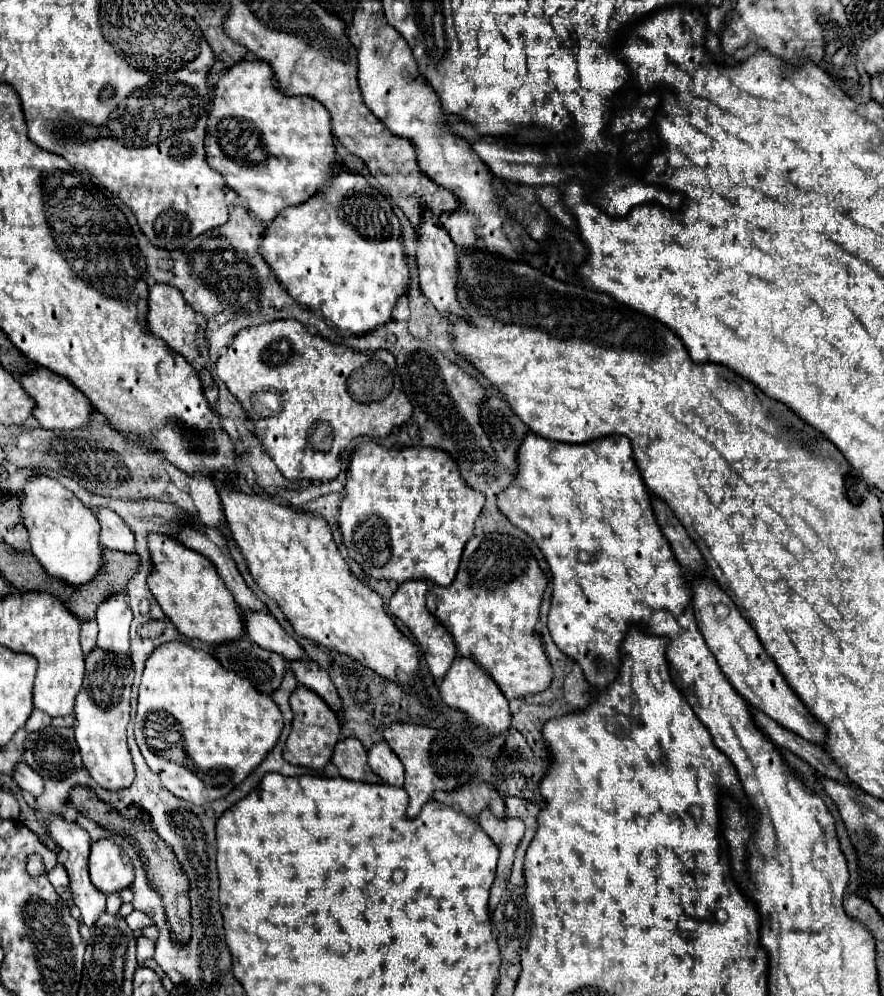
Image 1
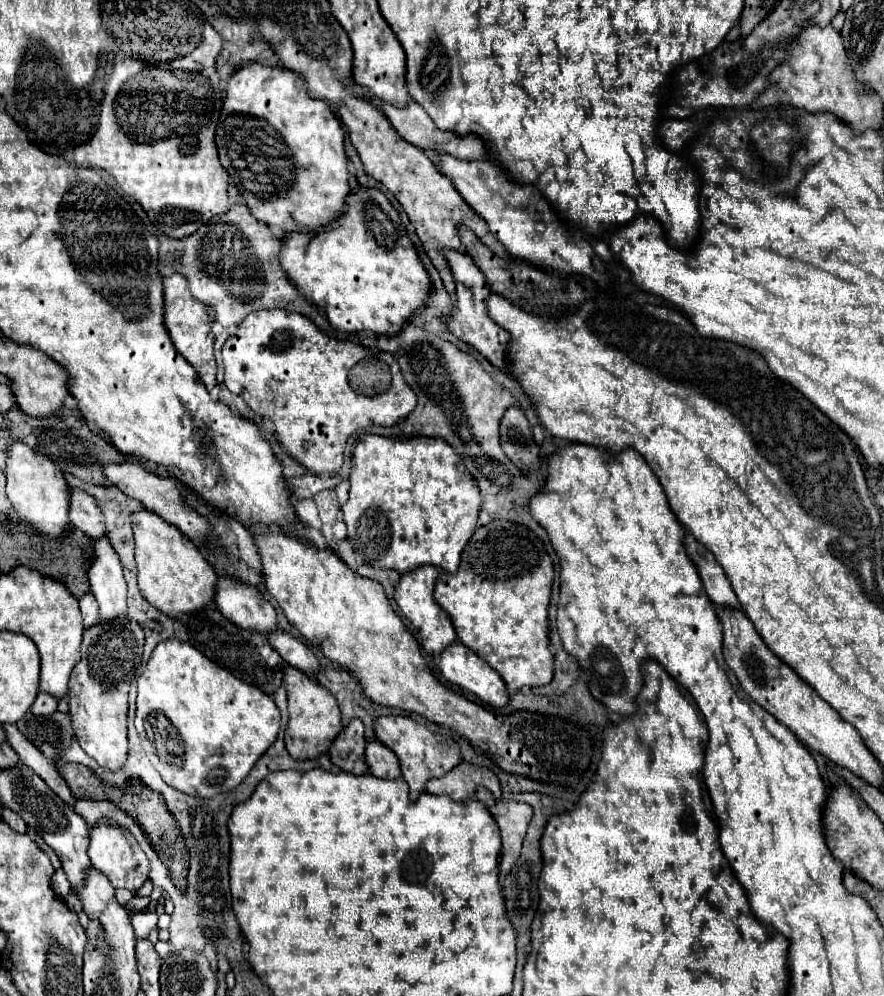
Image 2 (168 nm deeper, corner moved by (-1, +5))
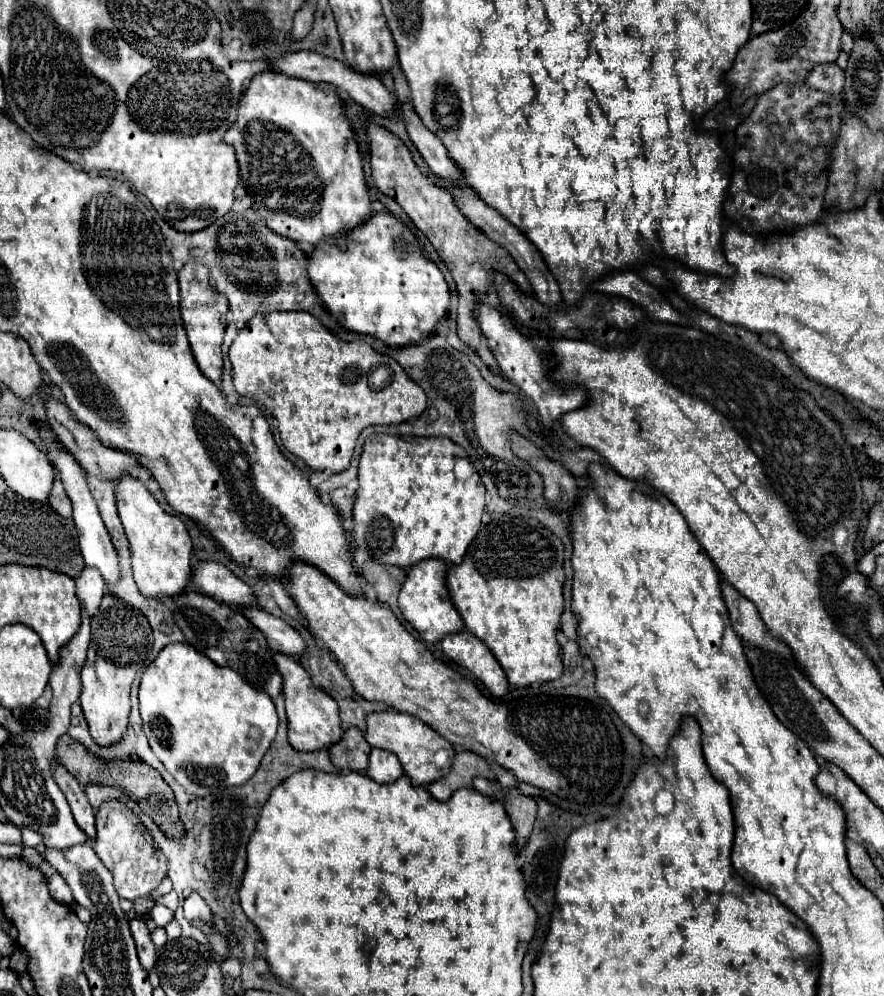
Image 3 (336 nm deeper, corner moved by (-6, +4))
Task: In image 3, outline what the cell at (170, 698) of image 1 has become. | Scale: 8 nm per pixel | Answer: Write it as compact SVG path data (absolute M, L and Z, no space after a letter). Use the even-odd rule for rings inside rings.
M187 643L167 645L145 669L139 685L139 709L155 757L187 793L197 797L247 783L279 727L267 693L253 689L229 667L211 663Z

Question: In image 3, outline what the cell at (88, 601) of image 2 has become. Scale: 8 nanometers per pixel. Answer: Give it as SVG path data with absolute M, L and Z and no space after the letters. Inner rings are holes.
M85 567L81 577L77 577L75 581L77 581L77 597L79 597L79 601L83 603L87 615L93 617L95 611L99 609L99 603L101 603L103 595L105 595L105 583L97 575L97 571L89 569L89 567Z

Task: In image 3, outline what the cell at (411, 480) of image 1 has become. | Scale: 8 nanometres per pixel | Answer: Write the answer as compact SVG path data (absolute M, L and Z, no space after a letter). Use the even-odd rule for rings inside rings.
M385 433L369 437L359 457L359 489L353 505L355 549L365 551L373 561L403 569L429 557L443 559L449 565L461 563L469 543L479 531L481 515L485 511L485 487L476 469L467 481L459 481L453 475L455 459L465 456L465 451L447 437L415 437L409 441Z

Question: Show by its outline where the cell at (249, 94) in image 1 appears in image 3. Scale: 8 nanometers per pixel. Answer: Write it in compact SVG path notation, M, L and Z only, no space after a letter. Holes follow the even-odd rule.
M263 71L251 79L237 109L237 121L225 133L225 143L237 153L239 175L257 213L267 213L267 227L291 241L315 245L343 231L351 231L371 215L371 199L363 175L363 163L351 125L341 113L335 87L289 77L279 71Z

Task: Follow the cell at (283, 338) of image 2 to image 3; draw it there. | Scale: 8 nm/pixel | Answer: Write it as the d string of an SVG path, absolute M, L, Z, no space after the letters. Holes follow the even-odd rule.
M289 311L289 313L267 313L267 315L255 315L245 329L235 337L235 341L229 347L229 359L233 365L233 385L237 389L239 395L249 397L253 401L257 401L259 405L263 405L277 421L279 421L279 433L281 433L281 441L285 445L285 449L289 453L293 453L295 457L299 457L301 461L305 461L311 469L315 471L331 471L331 473L341 473L349 467L349 461L353 457L353 449L357 443L359 433L369 427L369 425L395 425L395 423L403 423L411 417L417 417L425 411L425 391L413 381L409 379L409 375L403 371L403 367L391 359L389 355L383 353L375 353L375 349L371 345L367 345L365 341L341 341L337 339L333 333L329 333L313 315L309 313L299 313L299 311Z

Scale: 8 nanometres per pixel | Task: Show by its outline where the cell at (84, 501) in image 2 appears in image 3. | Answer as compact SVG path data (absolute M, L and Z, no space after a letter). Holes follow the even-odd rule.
M55 477L55 483L53 483L53 491L51 491L51 507L53 507L59 515L71 519L71 501L67 499L63 481L61 481L59 477Z

